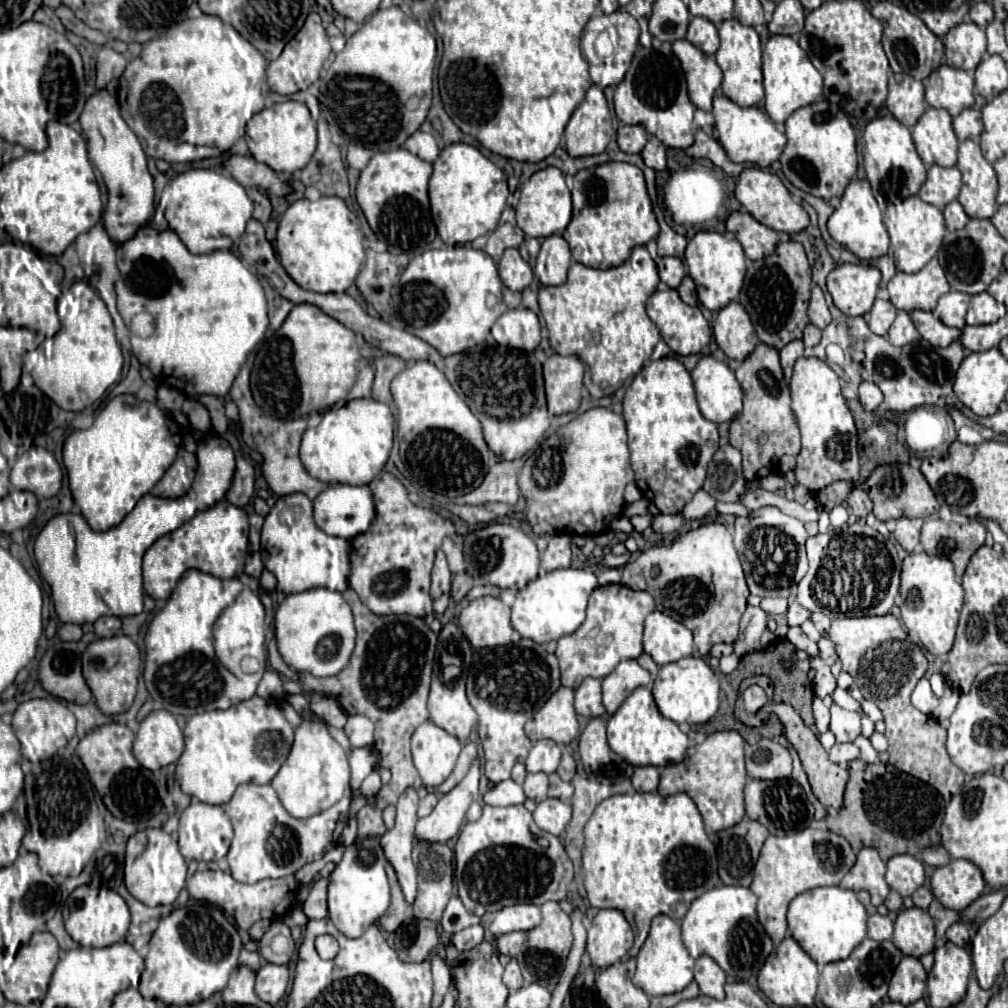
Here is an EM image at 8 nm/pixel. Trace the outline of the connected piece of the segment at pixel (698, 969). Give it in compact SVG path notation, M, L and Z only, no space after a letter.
M702 955L702 957L696 959L694 981L700 985L700 991L704 995L714 997L714 999L724 999L726 973L718 967L718 963L712 957Z

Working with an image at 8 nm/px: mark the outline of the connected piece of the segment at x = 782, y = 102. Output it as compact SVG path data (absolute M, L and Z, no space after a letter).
M770 35L764 45L762 63L766 89L764 109L776 123L784 123L796 109L806 107L822 97L822 75L812 65L808 55L804 55L804 49L800 49L796 39L788 35Z

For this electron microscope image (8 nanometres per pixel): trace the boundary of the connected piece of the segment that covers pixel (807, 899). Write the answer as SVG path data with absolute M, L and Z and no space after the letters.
M818 887L818 889L810 889L806 893L800 893L788 909L788 929L790 935L798 941L798 945L822 967L830 961L840 961L846 959L866 937L866 907L858 901L856 893L850 889L842 889L842 887Z

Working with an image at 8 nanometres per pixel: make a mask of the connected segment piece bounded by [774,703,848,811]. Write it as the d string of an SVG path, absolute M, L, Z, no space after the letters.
M776 703L774 705L774 713L778 715L780 723L784 725L786 729L786 737L788 741L794 745L794 749L798 751L800 759L802 759L802 765L804 765L804 771L808 773L808 781L810 781L810 787L814 791L814 795L820 799L820 803L824 807L830 807L834 811L838 811L842 807L842 797L844 797L844 789L846 789L846 783L848 783L848 771L846 767L840 767L836 763L832 763L828 759L828 753L826 749L820 745L816 733L804 725L802 717L790 707L790 705L784 705L784 703Z

